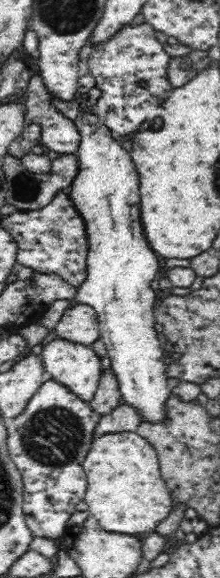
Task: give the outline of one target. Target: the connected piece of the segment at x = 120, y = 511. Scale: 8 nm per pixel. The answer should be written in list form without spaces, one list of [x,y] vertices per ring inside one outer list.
[[[137,432],[108,433],[95,439],[83,469],[89,481],[85,503],[105,531],[141,535],[153,531],[173,509],[174,497],[161,479],[155,448]]]

